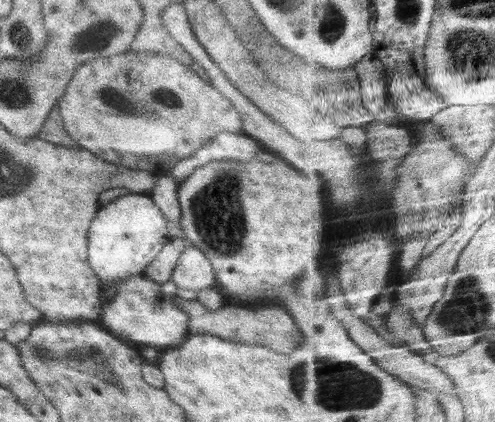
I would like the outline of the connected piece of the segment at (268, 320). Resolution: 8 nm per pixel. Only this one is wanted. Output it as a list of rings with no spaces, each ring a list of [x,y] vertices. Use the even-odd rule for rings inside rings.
[[[176,298],[175,303],[185,313],[188,314],[190,323],[188,323],[189,334],[209,333],[217,335],[226,340],[234,340],[243,344],[254,344],[270,348],[276,353],[288,353],[292,351],[298,343],[302,342],[301,331],[295,324],[293,317],[284,309],[278,307],[264,307],[253,311],[252,309],[224,305],[216,311],[206,309],[198,300],[186,300]]]

